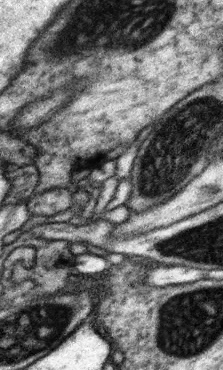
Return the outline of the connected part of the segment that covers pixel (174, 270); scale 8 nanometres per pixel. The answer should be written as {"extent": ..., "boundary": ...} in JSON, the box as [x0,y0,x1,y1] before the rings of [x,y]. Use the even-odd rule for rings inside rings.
{"extent":[146,265,205,288],"boundary":[[[153,265],[146,276],[146,286],[155,288],[171,286],[173,284],[187,284],[203,279],[205,270],[189,268],[181,265]]]}

